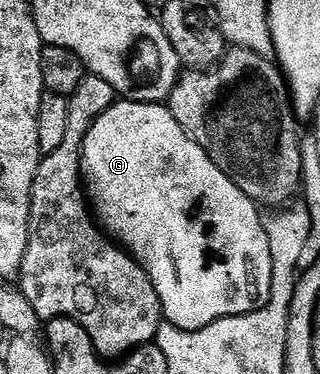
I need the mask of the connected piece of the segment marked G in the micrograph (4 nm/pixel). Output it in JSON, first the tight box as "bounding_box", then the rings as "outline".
{"bounding_box":[81,100,271,329],"outline":[[[117,100],[104,110],[87,132],[85,145],[81,147],[83,167],[83,189],[91,203],[92,213],[106,234],[112,236],[134,260],[142,266],[155,288],[161,301],[161,313],[164,321],[181,329],[201,329],[220,318],[230,318],[240,314],[249,314],[260,306],[269,303],[271,296],[271,244],[267,244],[265,225],[261,223],[262,211],[258,203],[235,185],[224,172],[211,160],[211,156],[175,120],[168,105],[156,102],[138,102],[136,100]]]}

